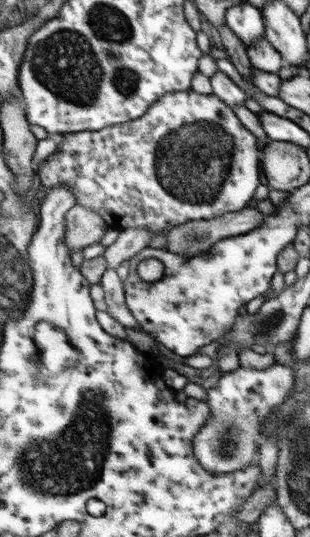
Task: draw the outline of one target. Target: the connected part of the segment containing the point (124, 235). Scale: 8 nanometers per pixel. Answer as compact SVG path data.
M125 229L119 234L114 244L106 247L102 258L108 268L117 269L148 247L150 240L161 233L161 231L148 229Z

